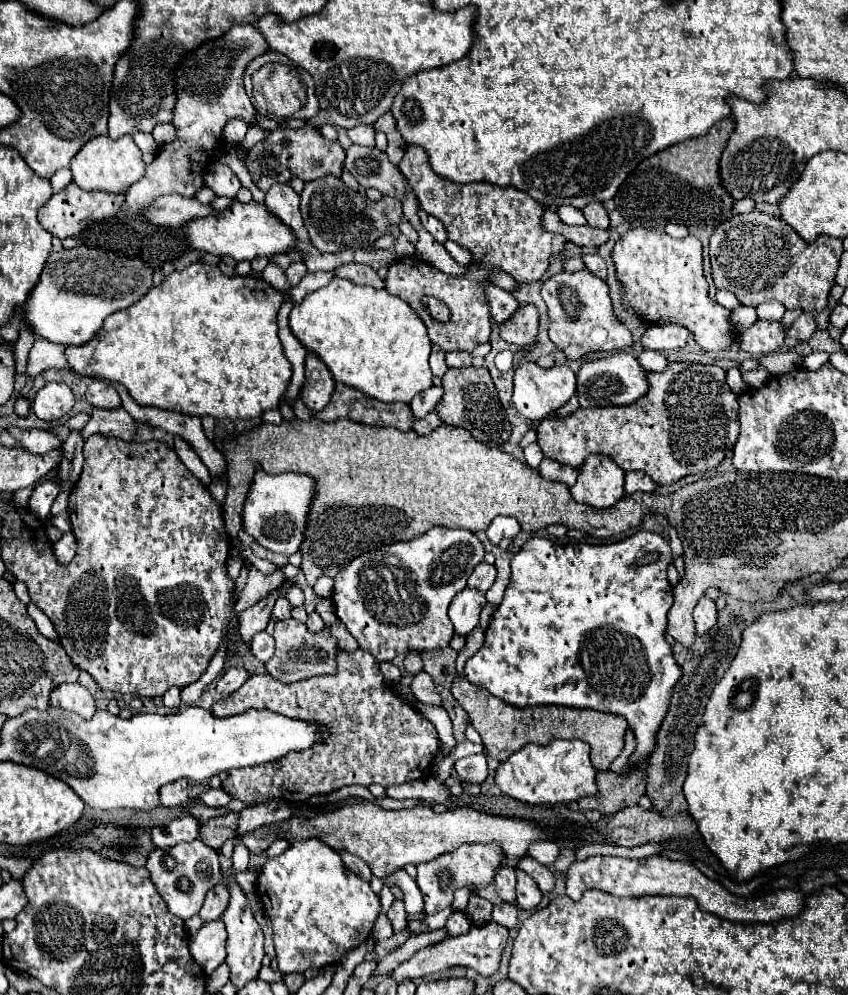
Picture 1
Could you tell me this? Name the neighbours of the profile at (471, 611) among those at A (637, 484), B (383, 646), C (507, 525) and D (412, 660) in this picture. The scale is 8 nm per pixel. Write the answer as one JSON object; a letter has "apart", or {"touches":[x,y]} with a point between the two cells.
{"A":"apart","B":{"touches":[448,609]},"C":"apart","D":"apart"}

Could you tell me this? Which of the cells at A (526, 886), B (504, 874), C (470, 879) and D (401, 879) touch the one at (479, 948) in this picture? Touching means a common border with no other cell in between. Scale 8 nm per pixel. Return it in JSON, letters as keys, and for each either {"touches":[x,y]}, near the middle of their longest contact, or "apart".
{"A":"apart","B":"apart","C":"apart","D":"apart"}

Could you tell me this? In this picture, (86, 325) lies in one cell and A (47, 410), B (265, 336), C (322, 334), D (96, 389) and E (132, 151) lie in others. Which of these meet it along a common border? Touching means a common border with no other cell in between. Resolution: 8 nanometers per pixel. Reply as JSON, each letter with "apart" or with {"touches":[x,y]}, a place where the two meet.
{"A":"apart","B":{"touches":[109,316]},"C":"apart","D":"apart","E":"apart"}

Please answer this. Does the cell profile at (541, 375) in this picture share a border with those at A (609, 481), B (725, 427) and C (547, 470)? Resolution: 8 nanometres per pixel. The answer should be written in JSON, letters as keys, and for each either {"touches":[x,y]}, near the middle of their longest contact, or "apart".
{"A":"apart","B":{"touches":[544,417]},"C":"apart"}

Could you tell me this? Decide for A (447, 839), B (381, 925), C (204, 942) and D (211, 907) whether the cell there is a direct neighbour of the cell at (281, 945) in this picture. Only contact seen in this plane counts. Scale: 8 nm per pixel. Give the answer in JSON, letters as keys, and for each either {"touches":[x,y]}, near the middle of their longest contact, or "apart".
{"A":{"touches":[318,840]},"B":{"touches":[373,925]},"C":"apart","D":"apart"}

